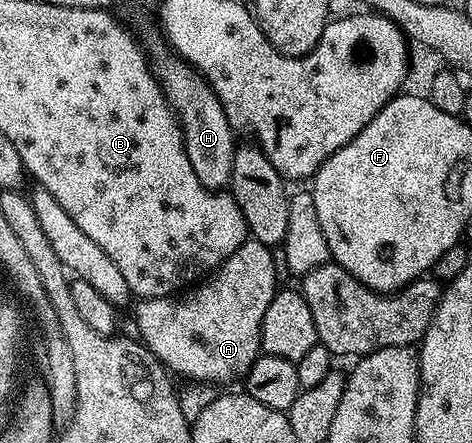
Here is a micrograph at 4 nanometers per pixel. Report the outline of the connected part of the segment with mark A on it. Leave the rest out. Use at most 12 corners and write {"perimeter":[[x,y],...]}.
{"perimeter":[[248,239],[182,295],[140,300],[138,338],[190,382],[246,378],[277,292]]}

